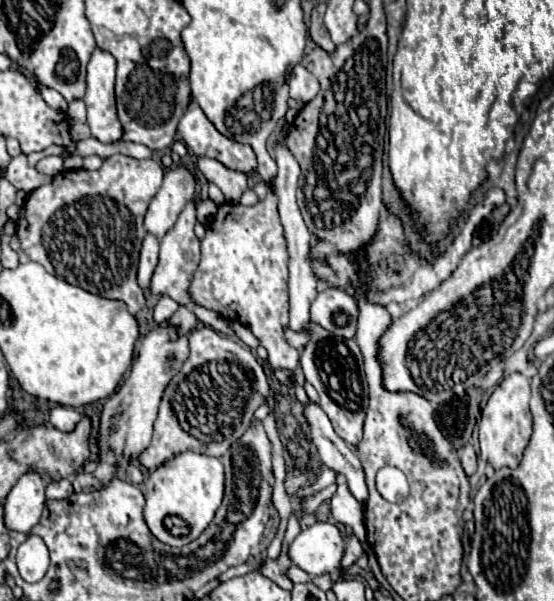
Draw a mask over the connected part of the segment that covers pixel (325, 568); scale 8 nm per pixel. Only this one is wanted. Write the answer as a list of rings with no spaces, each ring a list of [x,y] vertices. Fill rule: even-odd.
[[[317,522],[299,532],[299,536],[289,544],[287,554],[291,562],[309,576],[319,576],[339,566],[343,550],[345,542],[339,528],[327,522]]]

